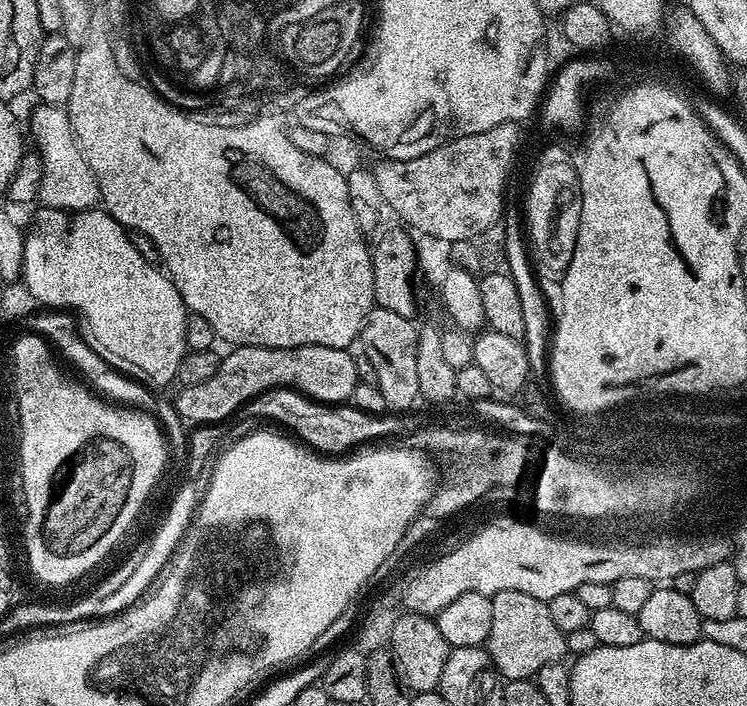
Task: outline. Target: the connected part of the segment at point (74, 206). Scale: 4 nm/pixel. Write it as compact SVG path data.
M37 103L35 107L32 112L32 136L36 139L35 151L42 158L39 203L56 208L48 210L59 210L64 214L85 212L88 208L97 207L100 204L98 182L82 154L67 111L59 104Z

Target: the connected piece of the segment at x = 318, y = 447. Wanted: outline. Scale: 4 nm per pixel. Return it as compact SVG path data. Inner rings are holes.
M271 388L269 392L256 396L248 401L246 412L252 416L265 416L266 419L281 424L276 425L281 429L289 428L284 430L320 454L348 454L361 446L379 441L376 440L379 436L407 437L414 428L414 422L410 418L412 416L408 414L372 415L347 403L322 404L318 400L303 396L300 392L293 392L291 388Z

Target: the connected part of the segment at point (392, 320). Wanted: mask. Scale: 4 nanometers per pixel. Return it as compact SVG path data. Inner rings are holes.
M373 307L373 309L368 312L358 337L360 347L362 346L362 350L372 368L374 374L374 377L372 377L373 381L382 392L387 409L392 412L411 411L412 409L410 408L414 402L416 400L419 401L420 398L416 356L416 344L419 333L417 327L414 325L415 323L412 320L402 318L401 315L396 314L394 311Z

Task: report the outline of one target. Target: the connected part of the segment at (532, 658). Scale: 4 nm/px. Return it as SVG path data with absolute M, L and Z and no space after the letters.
M502 590L491 597L491 602L492 617L488 632L510 632L508 642L502 644L502 650L506 648L506 662L504 654L498 654L502 662L494 665L495 671L504 675L505 681L531 681L544 668L565 659L563 656L568 644L564 641L564 632L556 625L556 620L548 609L551 607L547 603L519 593L518 590Z

